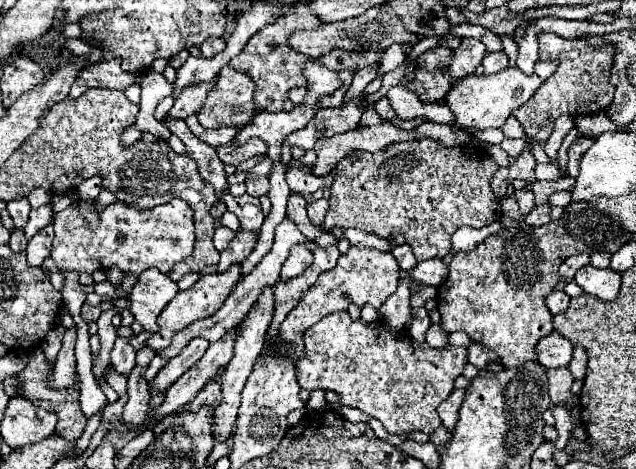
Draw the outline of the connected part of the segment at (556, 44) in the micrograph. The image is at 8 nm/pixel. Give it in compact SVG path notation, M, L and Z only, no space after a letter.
M544 33L540 39L540 61L552 61L558 65L558 69L548 77L540 89L526 101L522 107L518 107L512 115L520 121L524 127L524 133L528 137L534 137L536 141L546 141L554 129L554 121L560 115L592 115L606 111L612 105L614 99L614 85L610 79L610 65L614 63L614 47L604 45L600 49L592 47L588 41L582 39L564 39L556 33Z

